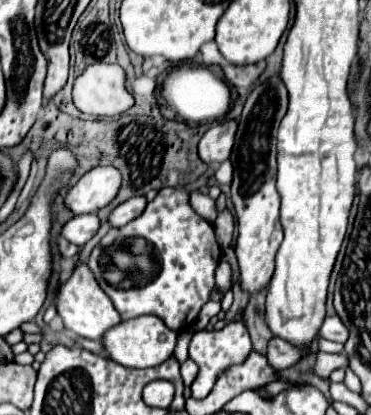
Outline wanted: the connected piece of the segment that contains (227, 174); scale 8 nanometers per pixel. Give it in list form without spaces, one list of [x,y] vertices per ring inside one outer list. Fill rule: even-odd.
[[[227,160],[227,162],[223,162],[223,164],[219,164],[219,168],[215,170],[215,178],[217,178],[217,182],[219,182],[219,184],[225,184],[225,186],[229,186],[229,184],[231,184],[233,168],[231,168],[231,162],[229,162],[229,160]]]

